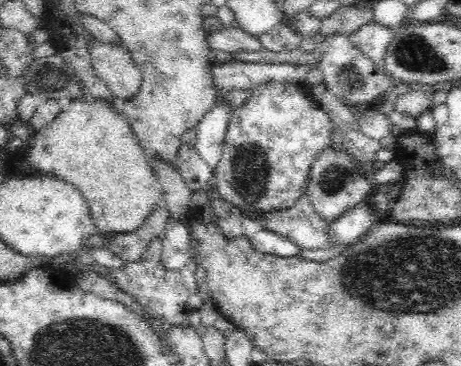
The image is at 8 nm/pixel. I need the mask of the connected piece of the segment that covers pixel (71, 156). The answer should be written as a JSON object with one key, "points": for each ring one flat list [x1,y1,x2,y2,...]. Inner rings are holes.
{"points":[[92,96,73,99,65,111,46,127,34,131,27,150,29,166,41,175,71,181,87,200,95,227,104,236,135,231,157,207,164,206,162,188,148,163,138,138,120,110,119,102,95,99]]}

